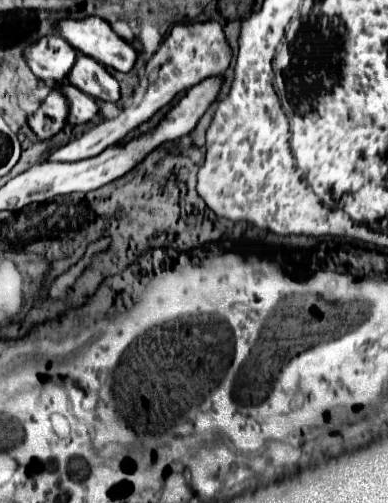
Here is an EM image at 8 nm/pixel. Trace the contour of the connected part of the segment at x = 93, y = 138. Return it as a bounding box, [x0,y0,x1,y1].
[49,21,231,161]

